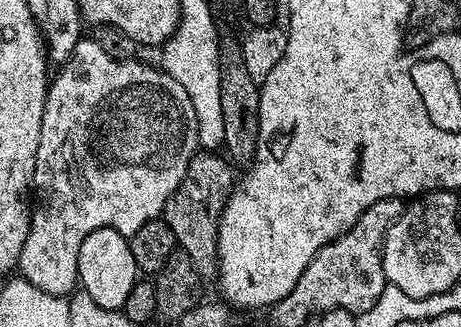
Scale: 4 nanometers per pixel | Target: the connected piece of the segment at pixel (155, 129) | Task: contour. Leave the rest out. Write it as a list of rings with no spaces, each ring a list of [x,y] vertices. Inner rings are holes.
[[[83,39],[76,43],[76,51],[68,60],[60,66],[58,73],[53,74],[46,90],[46,102],[44,103],[44,119],[40,123],[40,147],[36,147],[36,167],[34,168],[34,183],[32,186],[32,212],[30,215],[30,230],[28,239],[24,239],[24,251],[20,251],[16,269],[21,276],[26,278],[28,283],[40,287],[42,291],[48,291],[57,297],[66,297],[75,292],[78,280],[78,256],[80,255],[80,243],[92,231],[100,227],[108,227],[120,231],[129,239],[144,223],[157,221],[163,216],[168,199],[180,187],[184,179],[184,171],[188,171],[188,163],[199,152],[198,144],[198,124],[196,123],[196,110],[192,108],[192,99],[176,79],[172,79],[161,68],[153,69],[150,65],[145,65],[141,59],[131,59],[121,61],[112,59],[112,55],[100,47],[92,39]]]

